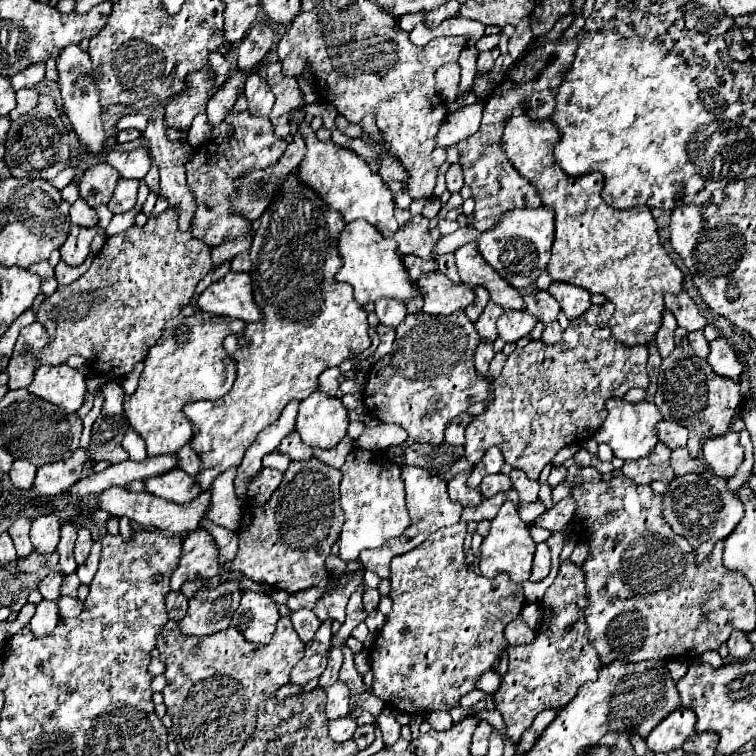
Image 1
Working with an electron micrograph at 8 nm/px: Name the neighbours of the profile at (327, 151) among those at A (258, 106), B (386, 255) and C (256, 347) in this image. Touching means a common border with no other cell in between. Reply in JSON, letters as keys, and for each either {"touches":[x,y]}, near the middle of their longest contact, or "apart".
{"A":"apart","B":{"touches":[367,222]},"C":{"touches":[321,198]}}

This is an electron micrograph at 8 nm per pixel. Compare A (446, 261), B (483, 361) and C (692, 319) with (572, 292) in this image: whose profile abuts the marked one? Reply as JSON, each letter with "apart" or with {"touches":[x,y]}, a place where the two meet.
{"A":"apart","B":"apart","C":"apart"}

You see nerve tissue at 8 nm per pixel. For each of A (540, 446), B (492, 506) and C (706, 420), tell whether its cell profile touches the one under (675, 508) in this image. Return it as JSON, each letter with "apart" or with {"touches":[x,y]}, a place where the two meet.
{"A":"apart","B":"apart","C":"apart"}

